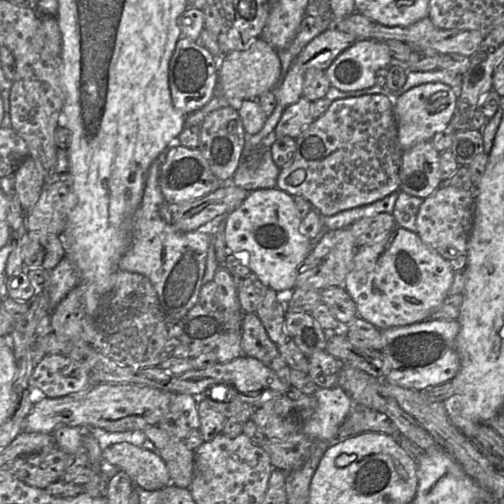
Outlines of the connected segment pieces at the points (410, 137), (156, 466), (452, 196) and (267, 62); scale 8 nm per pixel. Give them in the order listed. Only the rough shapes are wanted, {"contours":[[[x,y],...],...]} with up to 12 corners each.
{"contours":[[[440,82],[393,99],[404,150],[443,131],[458,97]],[[124,441],[102,457],[132,483],[157,490],[171,483],[158,452]],[[439,186],[417,235],[450,261],[468,254],[475,193]],[[257,38],[218,61],[218,91],[239,111],[273,90],[279,52]]]}

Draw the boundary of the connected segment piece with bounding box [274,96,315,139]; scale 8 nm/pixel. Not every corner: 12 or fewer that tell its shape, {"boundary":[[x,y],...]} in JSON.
{"boundary":[[303,96],[285,108],[274,134],[298,139],[314,120]]}

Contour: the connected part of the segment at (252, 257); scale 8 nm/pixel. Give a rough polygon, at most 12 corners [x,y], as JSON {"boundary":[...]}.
{"boundary":[[249,192],[200,226],[269,289],[289,292],[312,250],[294,197]]}

